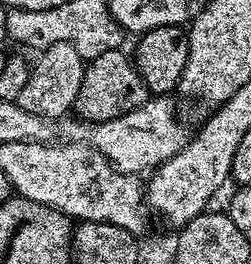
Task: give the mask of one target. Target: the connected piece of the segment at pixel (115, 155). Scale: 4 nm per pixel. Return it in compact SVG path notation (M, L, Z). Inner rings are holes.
M153 96L139 108L115 120L86 125L84 141L104 156L116 170L138 176L152 172L171 156L178 154L187 141L187 133L177 119L177 110L169 101L165 96Z

